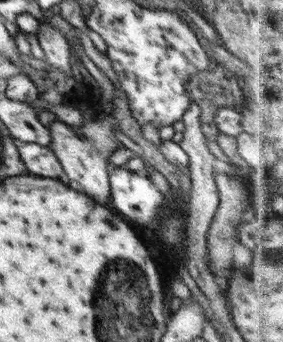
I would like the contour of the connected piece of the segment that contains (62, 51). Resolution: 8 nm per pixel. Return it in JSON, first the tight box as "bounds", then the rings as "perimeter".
{"bounds":[37,18,71,84],"perimeter":[[[44,18],[38,20],[37,38],[45,53],[44,59],[51,65],[48,75],[61,84],[66,76],[71,75],[69,41],[60,30],[53,28]]]}

